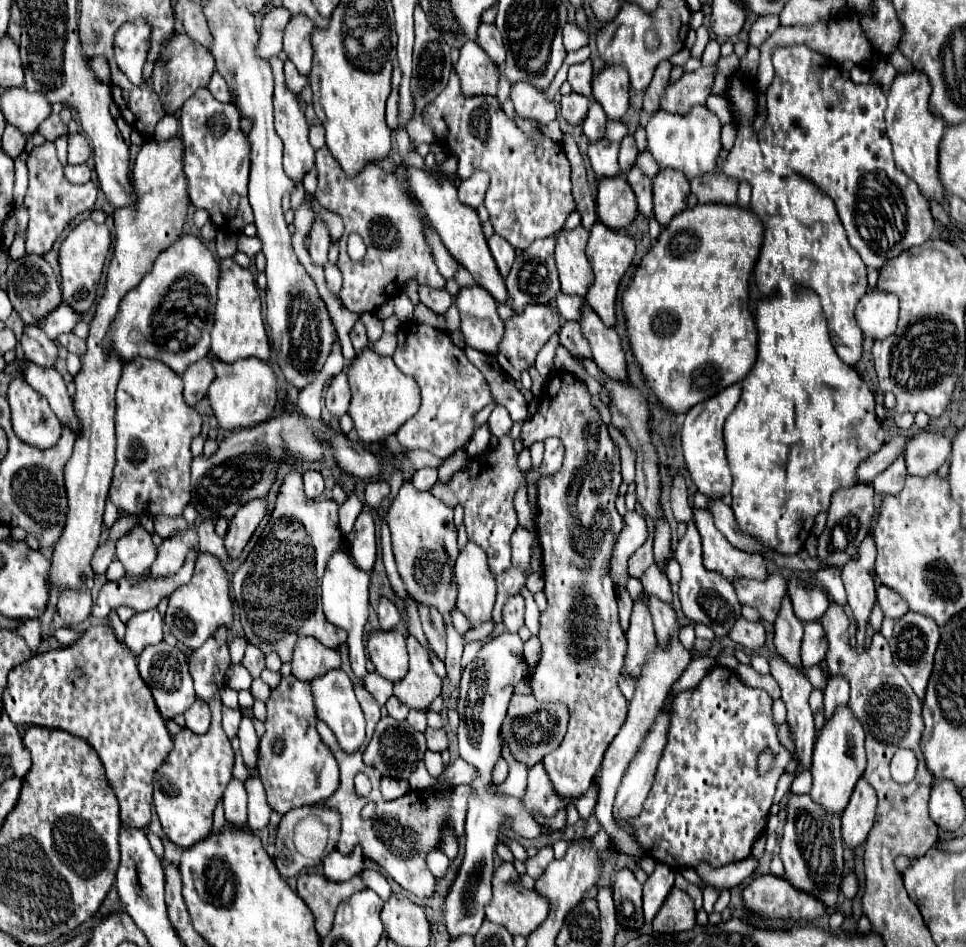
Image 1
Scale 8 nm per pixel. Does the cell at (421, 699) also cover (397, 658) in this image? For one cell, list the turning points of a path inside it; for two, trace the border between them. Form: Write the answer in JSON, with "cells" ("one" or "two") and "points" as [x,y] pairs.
{"cells":"two","points":[[394,682],[399,682],[400,680],[403,680],[404,676],[408,673],[409,658],[408,651],[406,648],[406,636]]}

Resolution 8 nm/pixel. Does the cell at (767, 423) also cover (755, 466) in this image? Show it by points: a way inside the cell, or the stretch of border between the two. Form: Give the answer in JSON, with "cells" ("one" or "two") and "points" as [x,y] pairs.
{"cells":"one","points":[[754,444]]}

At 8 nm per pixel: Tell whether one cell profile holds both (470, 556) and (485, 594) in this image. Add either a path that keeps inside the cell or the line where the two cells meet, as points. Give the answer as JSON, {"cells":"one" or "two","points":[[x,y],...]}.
{"cells":"one","points":[[476,575]]}

